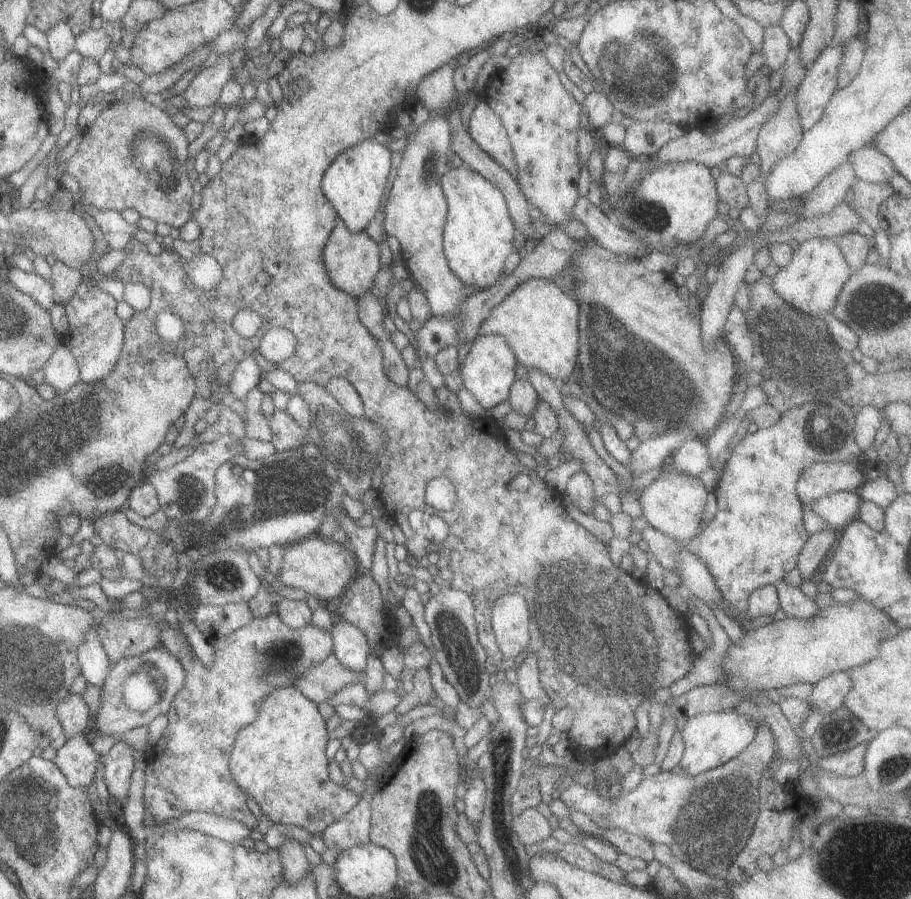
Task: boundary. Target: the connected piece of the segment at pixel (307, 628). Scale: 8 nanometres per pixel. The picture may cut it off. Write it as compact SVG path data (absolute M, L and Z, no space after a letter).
M271 612L266 617L253 617L245 626L236 628L233 632L210 639L213 661L209 666L205 666L193 654L185 636L179 630L170 627L163 616L152 616L152 619L159 625L158 646L179 661L184 670L184 681L164 714L168 720L167 725L146 755L143 806L151 813L155 824L161 824L189 811L203 811L240 822L248 829L255 829L257 820L245 803L246 795L233 782L227 768L235 732L255 720L258 704L273 689L289 687L297 675L331 656L332 636L330 632L309 623L298 629L289 628L279 620L275 612Z

